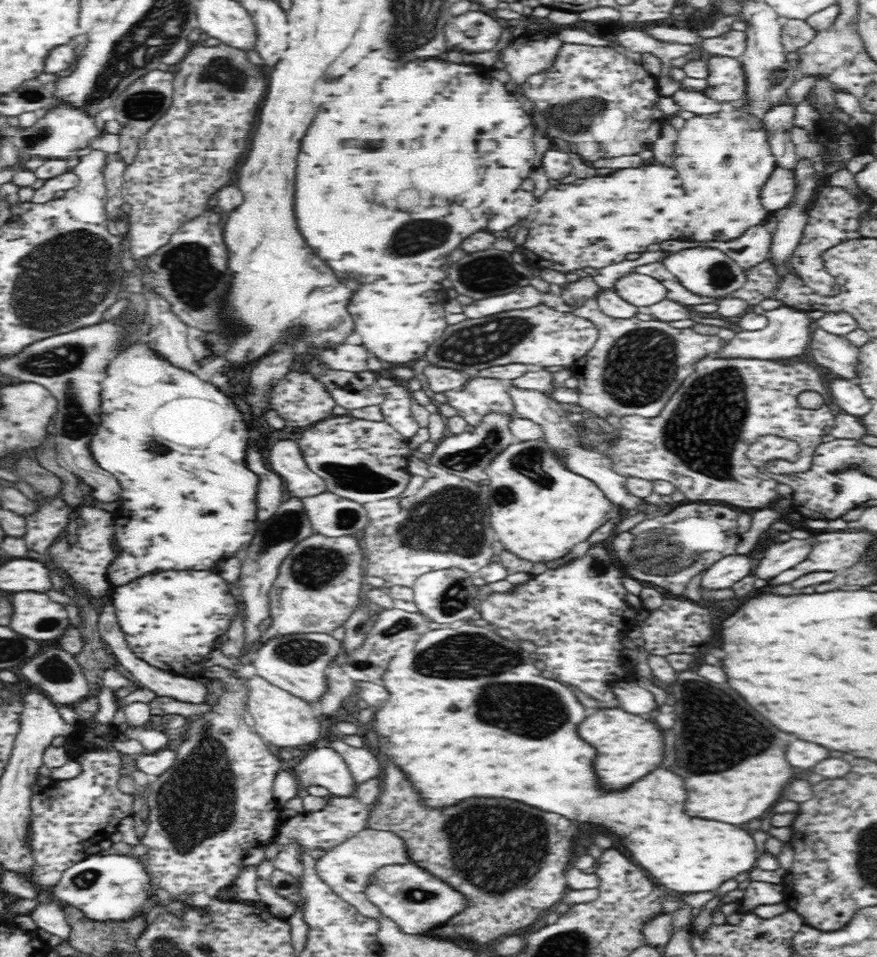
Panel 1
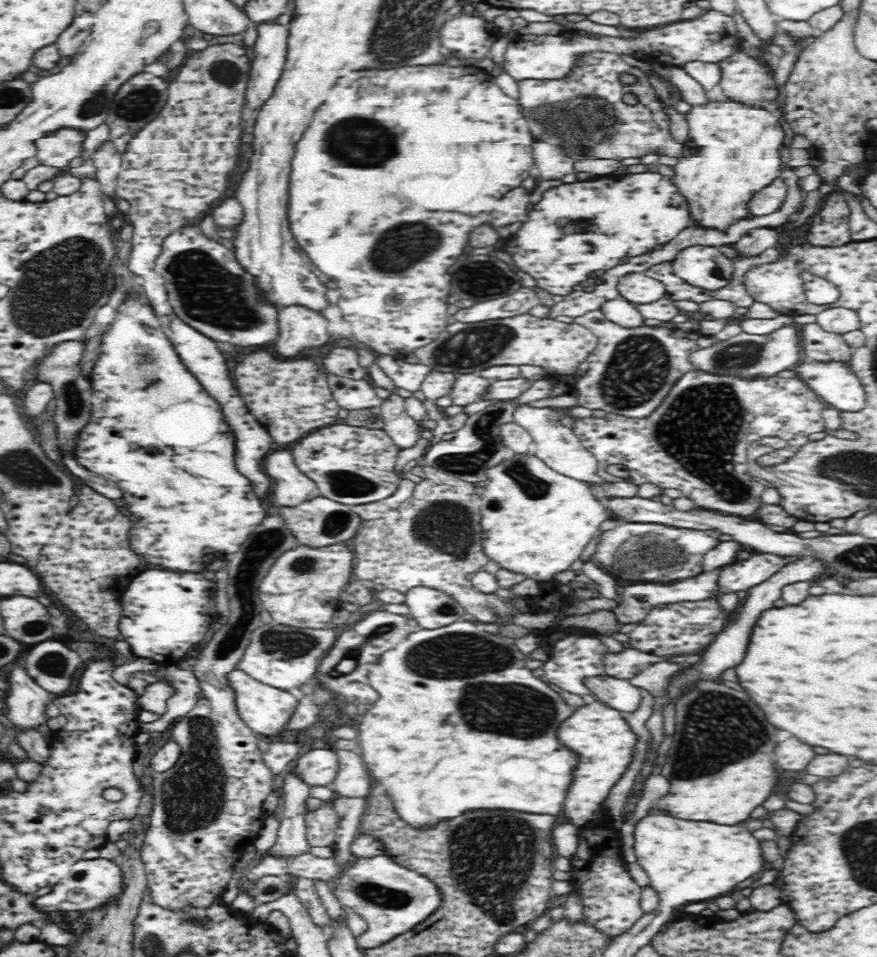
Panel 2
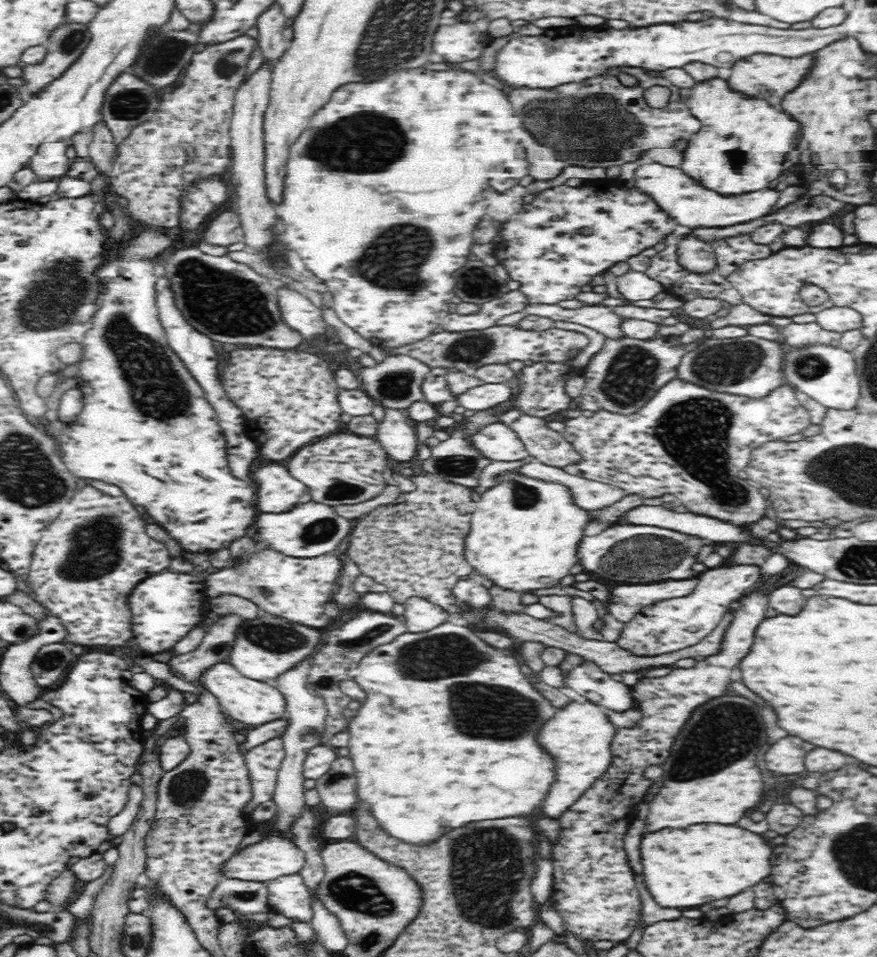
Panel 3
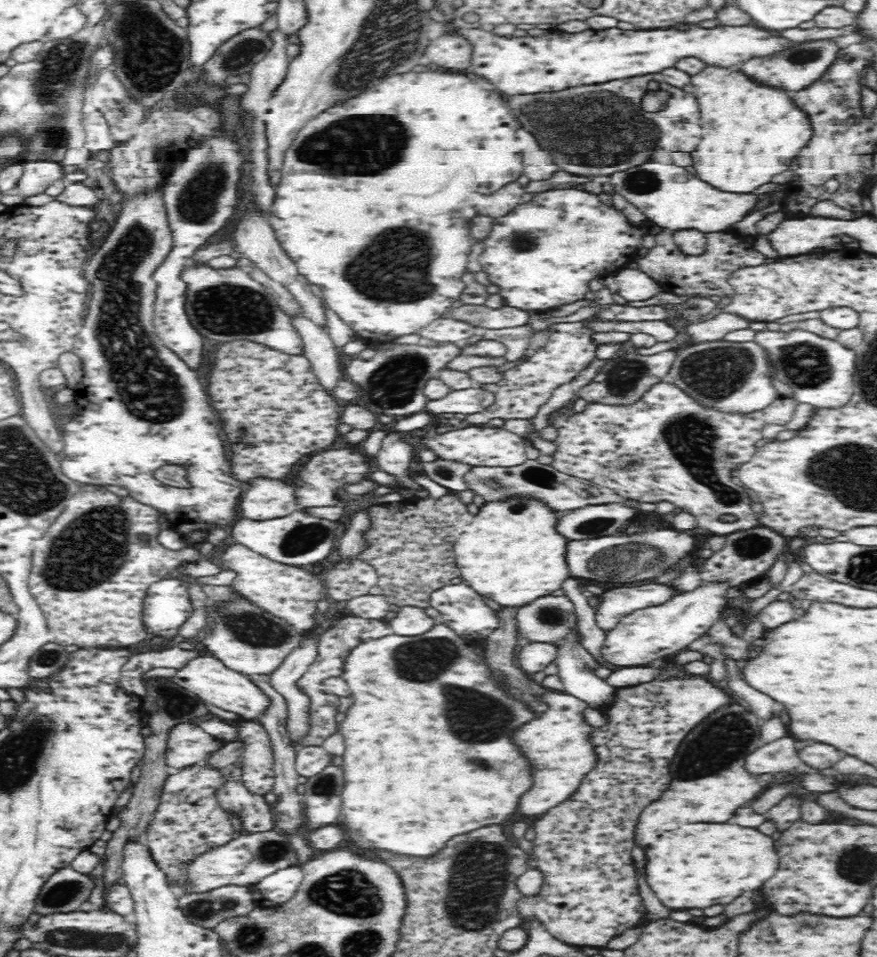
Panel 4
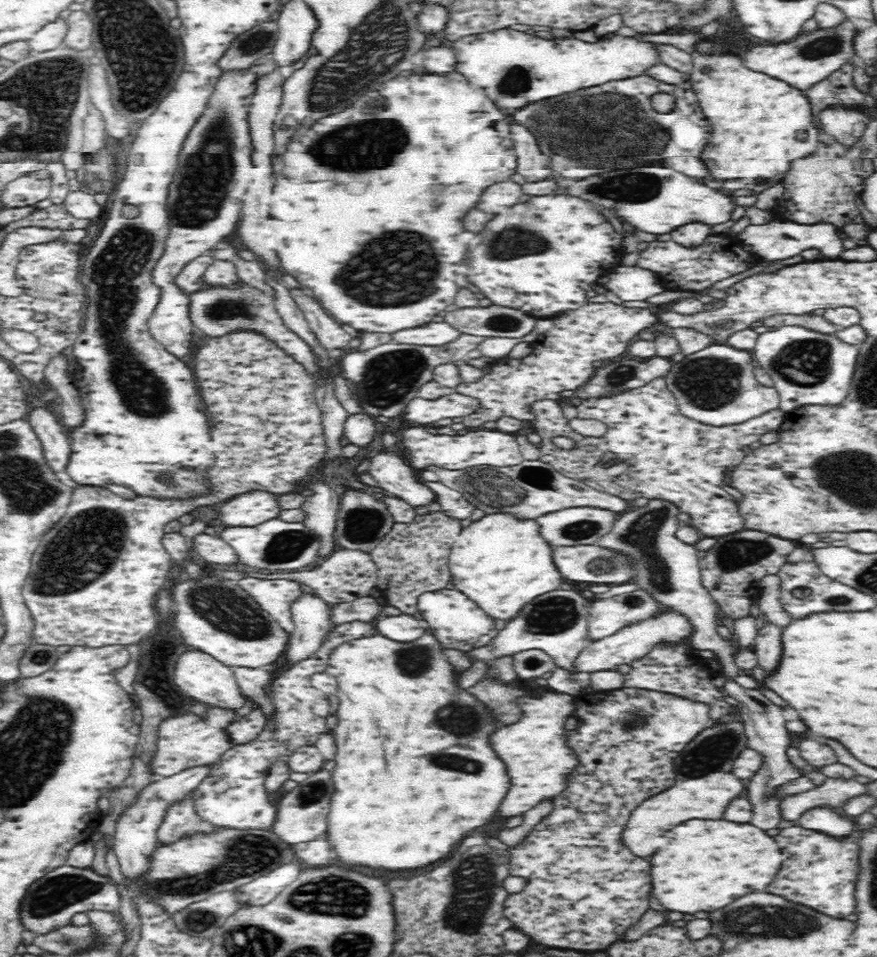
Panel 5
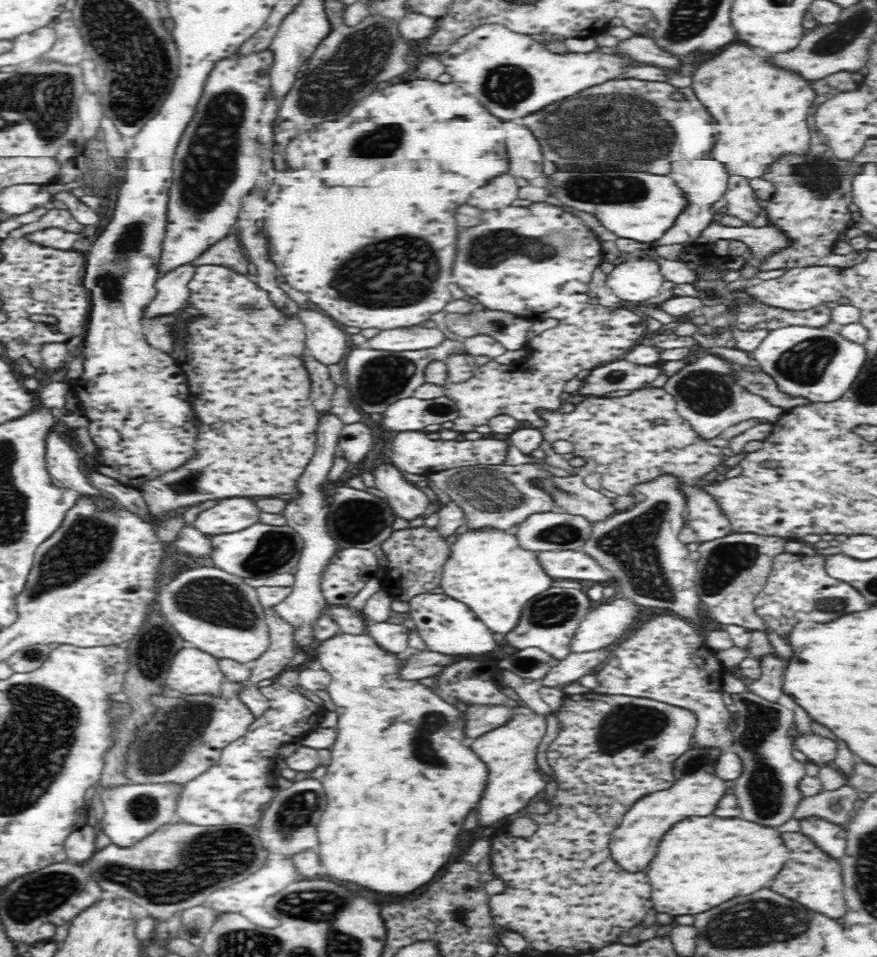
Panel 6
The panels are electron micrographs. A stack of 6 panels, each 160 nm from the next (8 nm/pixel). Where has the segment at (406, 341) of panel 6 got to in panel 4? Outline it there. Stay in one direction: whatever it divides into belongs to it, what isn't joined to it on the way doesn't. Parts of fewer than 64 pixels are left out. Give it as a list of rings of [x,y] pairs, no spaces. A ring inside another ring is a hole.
[[[440,318],[434,320],[428,326],[424,326],[418,336],[420,336],[422,343],[432,340],[436,343],[465,343],[465,341],[474,334],[478,334],[482,330],[466,325],[462,322],[457,322],[453,319]]]

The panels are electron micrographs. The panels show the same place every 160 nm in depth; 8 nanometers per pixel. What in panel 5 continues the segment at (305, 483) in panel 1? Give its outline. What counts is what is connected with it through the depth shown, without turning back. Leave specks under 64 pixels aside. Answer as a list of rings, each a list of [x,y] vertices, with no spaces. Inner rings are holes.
[[[247,492],[232,497],[218,510],[218,529],[252,527],[277,518],[276,495],[269,492]]]

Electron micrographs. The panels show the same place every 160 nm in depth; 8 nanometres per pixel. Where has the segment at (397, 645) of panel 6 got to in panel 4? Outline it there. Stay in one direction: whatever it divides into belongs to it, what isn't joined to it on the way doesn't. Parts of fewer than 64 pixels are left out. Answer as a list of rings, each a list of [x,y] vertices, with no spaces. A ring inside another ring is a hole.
[[[404,606],[400,607],[387,625],[398,636],[413,637],[428,632],[436,621],[437,618],[430,611],[415,606]]]

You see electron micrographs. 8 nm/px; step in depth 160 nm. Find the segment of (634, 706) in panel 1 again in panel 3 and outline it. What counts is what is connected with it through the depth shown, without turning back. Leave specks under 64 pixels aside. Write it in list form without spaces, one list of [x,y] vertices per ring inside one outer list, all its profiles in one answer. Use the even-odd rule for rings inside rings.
[[[580,658],[580,663],[575,664],[564,677],[565,686],[574,690],[576,694],[584,696],[586,700],[605,707],[606,709],[624,712],[633,706],[631,689],[626,684],[615,681],[607,672],[604,672],[594,661]]]

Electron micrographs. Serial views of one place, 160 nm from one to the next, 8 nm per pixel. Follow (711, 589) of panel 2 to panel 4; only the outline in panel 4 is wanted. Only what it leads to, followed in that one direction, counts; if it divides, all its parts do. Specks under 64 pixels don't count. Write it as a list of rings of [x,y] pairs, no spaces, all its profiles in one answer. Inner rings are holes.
[[[642,584],[636,586],[622,586],[610,589],[601,596],[601,601],[595,608],[596,624],[598,628],[607,633],[616,628],[621,617],[628,616],[632,612],[660,606],[668,602],[674,594],[673,588],[662,584]]]

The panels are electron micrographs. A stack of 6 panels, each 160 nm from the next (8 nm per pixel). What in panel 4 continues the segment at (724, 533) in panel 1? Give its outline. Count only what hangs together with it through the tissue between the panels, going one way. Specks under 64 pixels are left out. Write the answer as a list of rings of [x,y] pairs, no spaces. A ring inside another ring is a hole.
[[[666,526],[664,528],[654,528],[654,529],[644,529],[638,530],[636,534],[630,534],[630,536],[634,536],[634,538],[614,538],[614,536],[606,536],[606,538],[592,538],[592,540],[572,540],[572,542],[568,541],[566,543],[566,552],[565,552],[565,562],[568,567],[568,576],[572,576],[572,578],[576,578],[576,580],[596,580],[596,584],[608,584],[608,588],[620,588],[620,584],[623,586],[631,586],[632,580],[634,582],[648,582],[650,578],[657,577],[666,566],[670,566],[673,564],[674,559],[682,553],[688,552],[696,548],[696,532],[685,532],[679,531],[676,528],[672,528],[670,526]]]

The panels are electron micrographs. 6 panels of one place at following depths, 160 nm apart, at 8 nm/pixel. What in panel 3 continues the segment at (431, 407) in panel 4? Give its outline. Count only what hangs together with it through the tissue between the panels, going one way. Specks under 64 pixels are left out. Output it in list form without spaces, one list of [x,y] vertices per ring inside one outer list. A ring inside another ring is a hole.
[[[507,383],[482,384],[480,386],[465,390],[464,393],[453,397],[456,406],[462,406],[466,410],[480,412],[489,410],[493,406],[508,400],[511,390]]]

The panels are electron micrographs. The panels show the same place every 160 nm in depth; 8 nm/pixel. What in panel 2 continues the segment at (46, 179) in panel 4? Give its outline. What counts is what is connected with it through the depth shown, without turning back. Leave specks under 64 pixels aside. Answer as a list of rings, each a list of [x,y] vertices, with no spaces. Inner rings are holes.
[[[66,130],[36,140],[35,154],[39,164],[58,170],[68,168],[70,162],[80,156],[84,138],[86,139],[86,133],[82,130]]]

